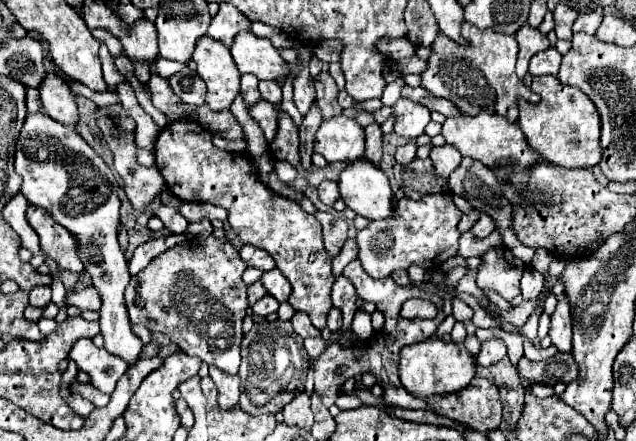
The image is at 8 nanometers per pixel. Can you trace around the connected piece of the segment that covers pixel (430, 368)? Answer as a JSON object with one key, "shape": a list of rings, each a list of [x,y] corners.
{"shape":[[[428,338],[424,342],[404,346],[400,352],[400,382],[416,398],[454,394],[454,390],[462,390],[464,386],[468,386],[474,374],[476,374],[474,360],[462,344]]]}

